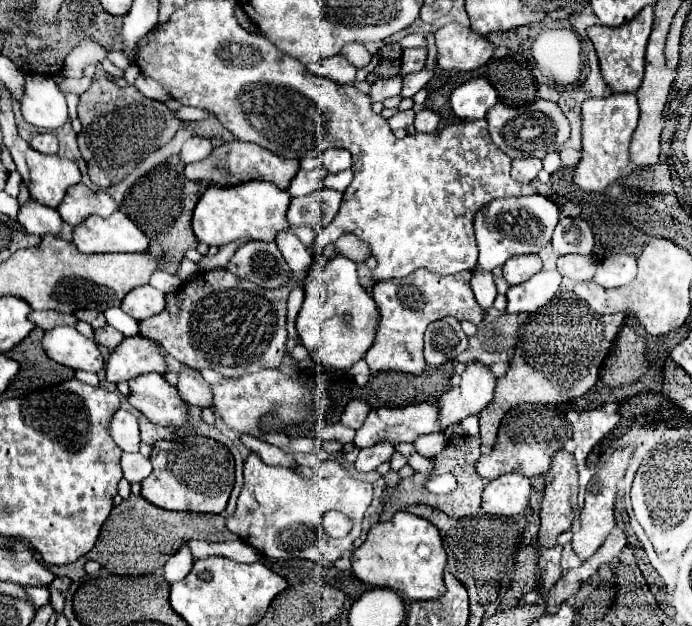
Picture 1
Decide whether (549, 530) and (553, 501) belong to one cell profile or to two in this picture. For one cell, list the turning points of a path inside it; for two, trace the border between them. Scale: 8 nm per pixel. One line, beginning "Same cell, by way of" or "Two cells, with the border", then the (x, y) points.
Same cell, by way of (555, 516)

